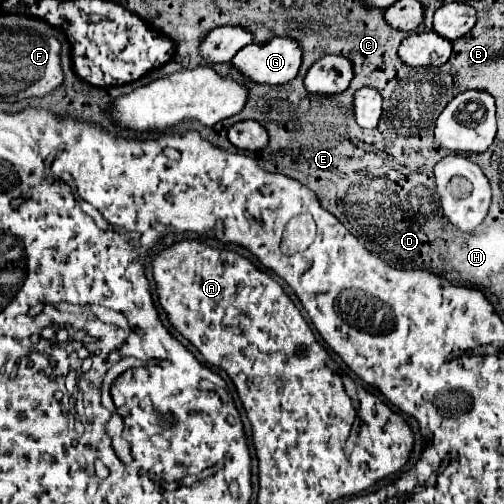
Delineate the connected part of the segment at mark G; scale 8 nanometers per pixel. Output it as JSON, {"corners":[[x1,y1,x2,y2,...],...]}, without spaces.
{"corners":[[272,38,264,44,248,44,232,58,232,64,246,78,272,86,294,80,300,62,302,48,290,38]]}

